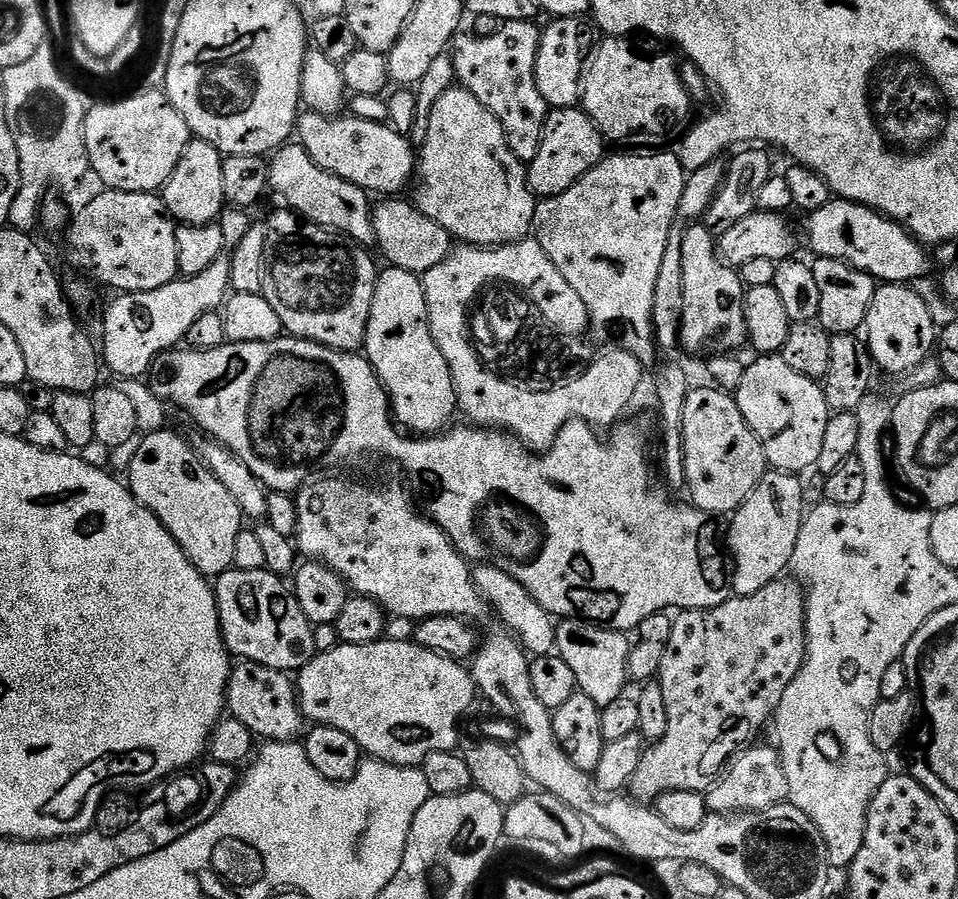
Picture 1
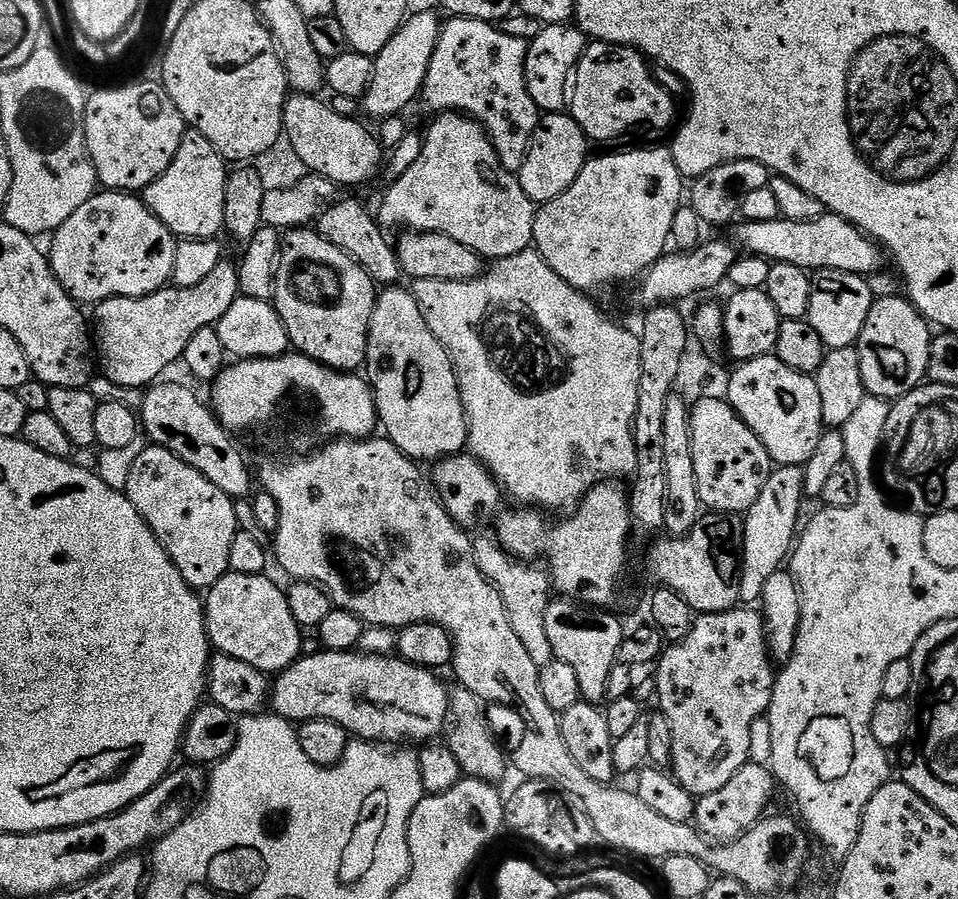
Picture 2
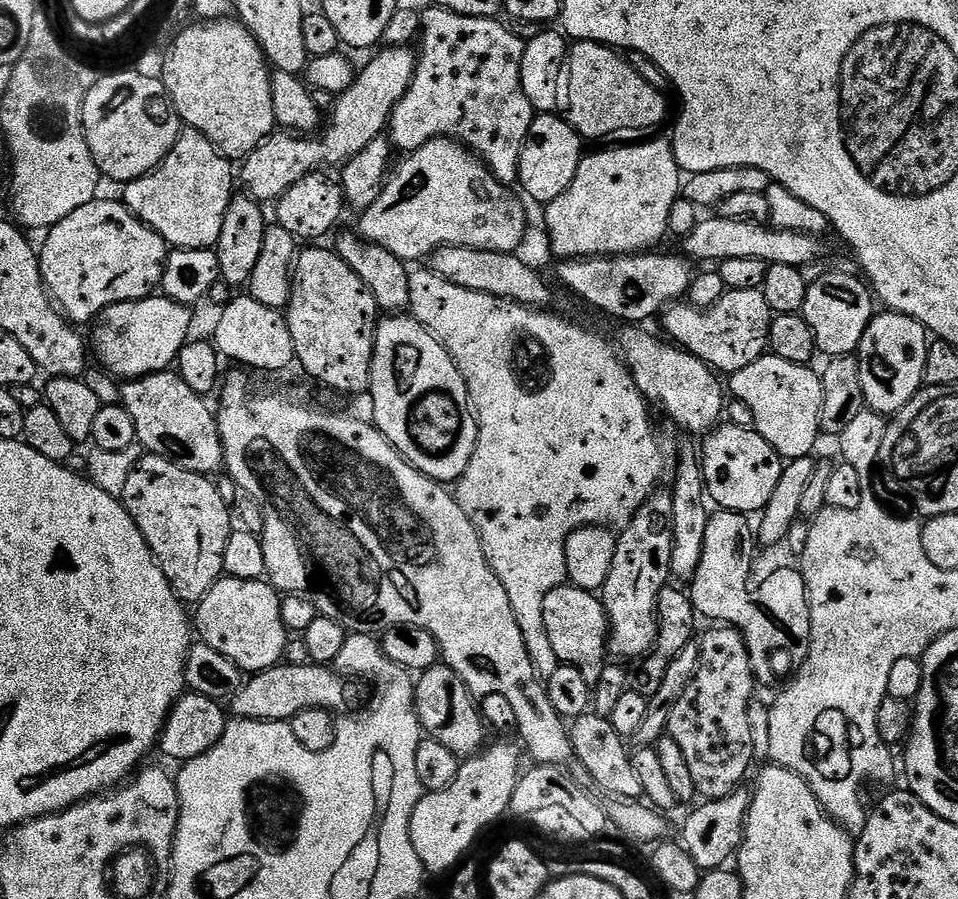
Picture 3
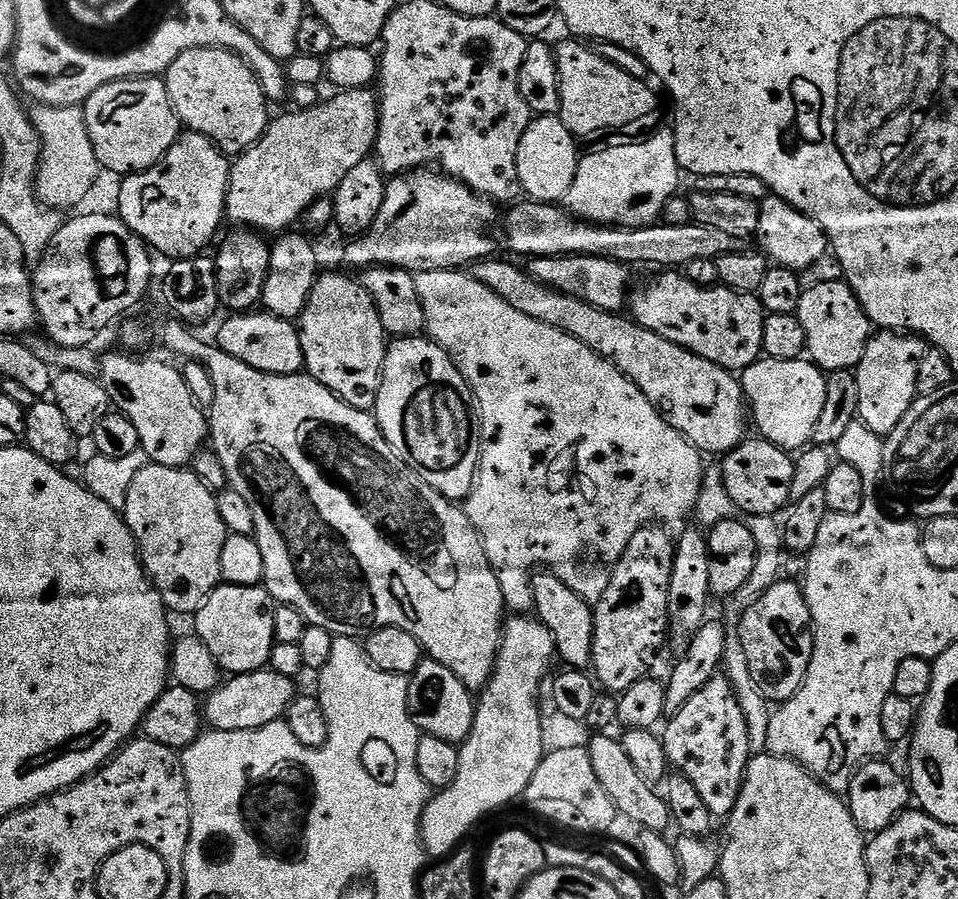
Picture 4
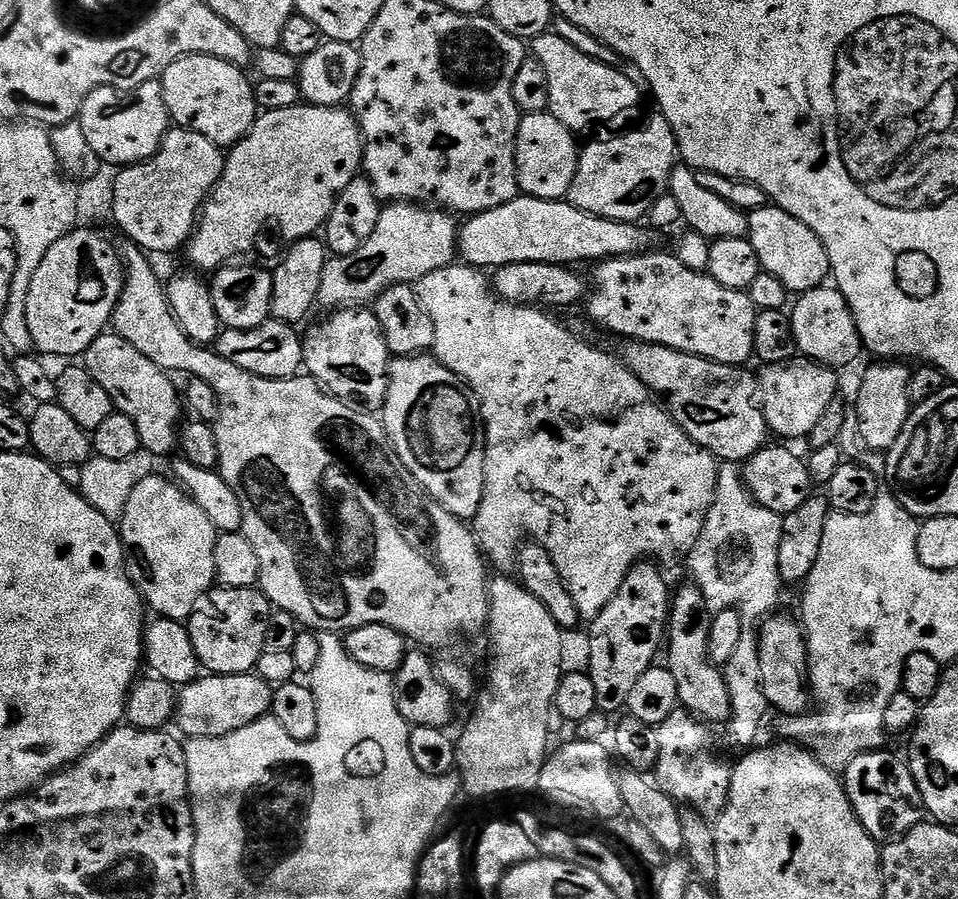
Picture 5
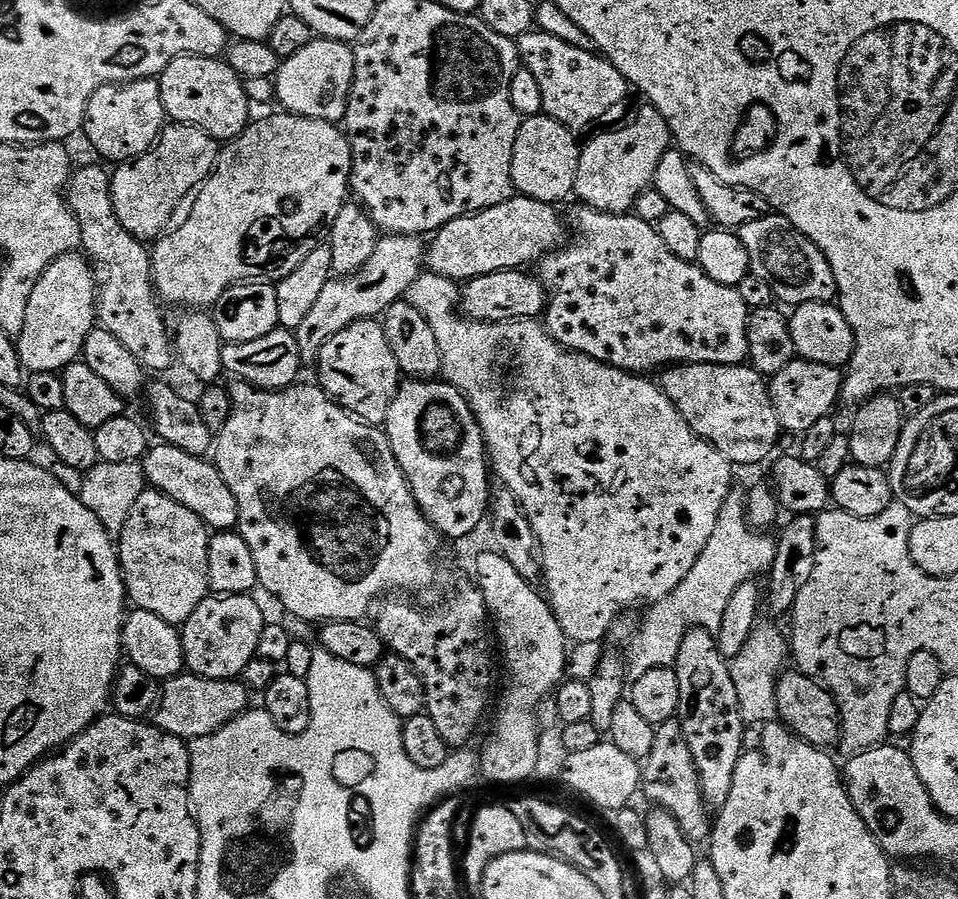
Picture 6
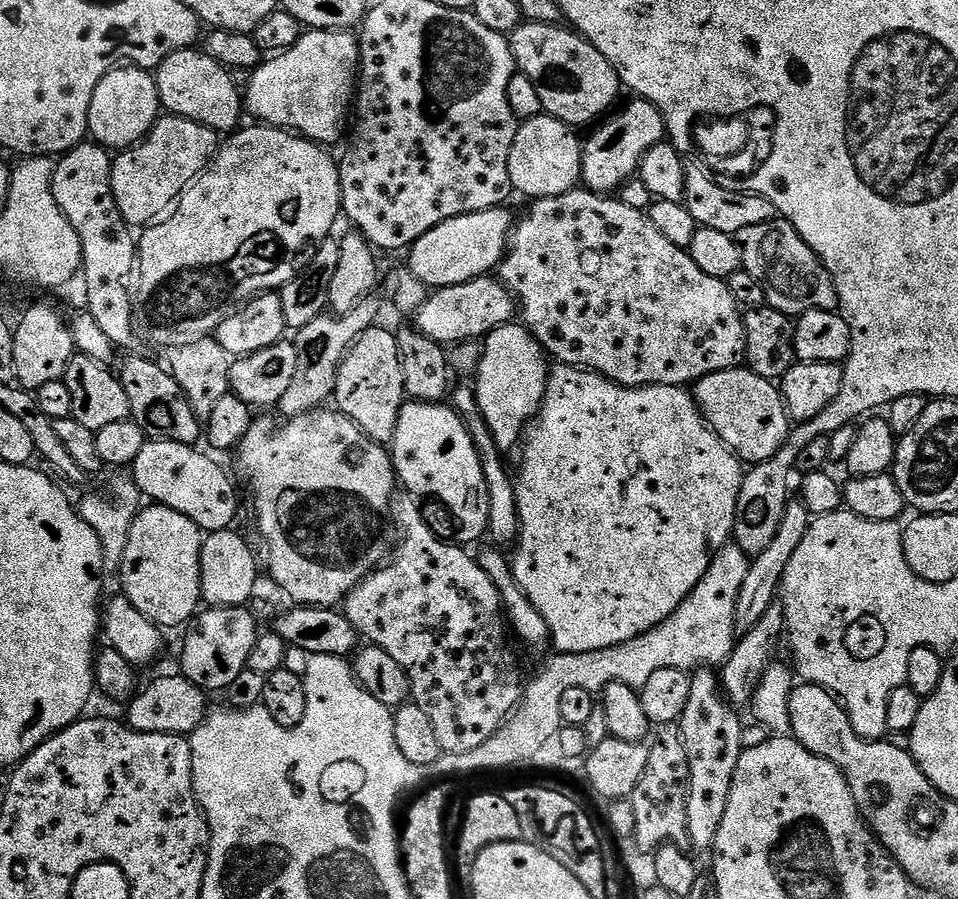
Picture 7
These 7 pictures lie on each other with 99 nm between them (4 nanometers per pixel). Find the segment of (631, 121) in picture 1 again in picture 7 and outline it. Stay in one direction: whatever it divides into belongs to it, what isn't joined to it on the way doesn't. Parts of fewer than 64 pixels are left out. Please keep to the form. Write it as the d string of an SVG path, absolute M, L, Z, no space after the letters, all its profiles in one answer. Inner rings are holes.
M524 22L511 32L510 43L516 67L519 72L526 74L526 78L530 78L530 82L534 82L538 95L542 98L544 112L564 124L581 126L580 124L588 124L591 120L599 121L605 115L603 112L615 102L616 95L622 92L622 76L616 71L616 65L611 64L607 56L600 53L599 48L595 48L590 40L584 39L581 33L571 27Z

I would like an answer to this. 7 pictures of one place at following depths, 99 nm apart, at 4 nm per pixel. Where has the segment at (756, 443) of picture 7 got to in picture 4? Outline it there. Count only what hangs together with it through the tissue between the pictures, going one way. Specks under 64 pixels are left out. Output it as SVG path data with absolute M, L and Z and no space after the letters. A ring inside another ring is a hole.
M489 258L471 265L471 275L475 276L478 282L482 282L482 286L490 286L490 290L494 290L494 294L498 294L502 302L510 302L514 310L522 310L522 314L578 338L578 342L590 346L590 350L609 360L619 372L626 374L626 378L630 378L630 382L634 382L634 386L638 386L638 390L642 390L642 394L646 394L646 398L650 398L653 406L663 414L665 422L674 426L674 430L681 432L695 448L700 449L701 453L727 454L744 443L746 401L741 381L733 373L714 362L706 362L706 358L698 358L698 354L662 338L662 334L654 334L654 330L646 330L646 326L636 323L627 315L620 312L607 312L598 306L590 306L578 298L570 298L570 294L562 294L535 280L531 271L524 269L523 272L518 265L511 264L508 260L496 259Z

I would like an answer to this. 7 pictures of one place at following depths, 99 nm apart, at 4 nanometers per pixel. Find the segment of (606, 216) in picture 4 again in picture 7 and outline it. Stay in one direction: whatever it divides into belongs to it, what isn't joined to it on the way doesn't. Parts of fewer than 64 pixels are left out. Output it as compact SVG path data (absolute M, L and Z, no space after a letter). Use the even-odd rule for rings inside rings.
M632 98L613 120L607 120L599 125L601 128L589 140L583 141L583 187L601 194L615 193L628 180L633 179L639 173L641 158L666 136L664 114L647 98Z

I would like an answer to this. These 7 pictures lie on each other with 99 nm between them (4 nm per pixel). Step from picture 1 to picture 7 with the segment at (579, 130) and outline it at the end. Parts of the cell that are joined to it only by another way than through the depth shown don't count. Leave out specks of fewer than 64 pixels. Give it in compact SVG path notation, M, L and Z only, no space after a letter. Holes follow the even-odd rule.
M541 114L523 121L516 129L514 146L510 146L510 182L517 193L529 196L529 201L549 200L555 196L561 196L571 192L582 180L582 158L584 157L584 145L581 137L576 137L577 129L570 124L562 123L558 118Z

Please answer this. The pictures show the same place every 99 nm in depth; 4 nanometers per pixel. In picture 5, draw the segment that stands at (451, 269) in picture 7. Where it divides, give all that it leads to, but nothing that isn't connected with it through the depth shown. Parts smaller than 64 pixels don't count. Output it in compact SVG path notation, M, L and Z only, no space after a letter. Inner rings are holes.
M521 194L494 210L477 212L465 220L468 221L465 224L463 221L458 228L458 256L463 263L481 270L495 270L522 262L591 265L623 256L641 256L657 247L657 233L653 229L631 220L595 216L578 210L578 206L568 203L567 199L539 200Z

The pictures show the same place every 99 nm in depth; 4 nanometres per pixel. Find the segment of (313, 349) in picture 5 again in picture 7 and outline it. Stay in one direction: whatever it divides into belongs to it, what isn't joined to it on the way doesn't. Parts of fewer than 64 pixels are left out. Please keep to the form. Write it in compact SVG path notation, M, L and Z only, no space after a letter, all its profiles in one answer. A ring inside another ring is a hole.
M373 326L367 328L348 348L338 366L334 404L349 416L373 444L391 445L398 426L398 414L404 409L406 393L402 362L398 362L396 332Z

